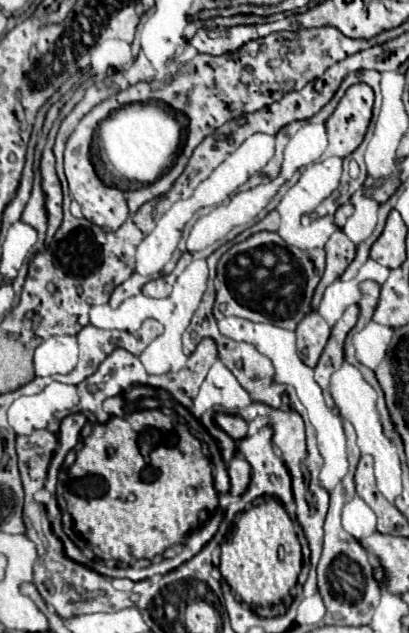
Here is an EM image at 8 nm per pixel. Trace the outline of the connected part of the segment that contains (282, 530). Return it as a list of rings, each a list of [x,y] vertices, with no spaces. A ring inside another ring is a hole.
[[[266,498],[258,506],[252,506],[250,510],[240,514],[230,531],[229,537],[222,542],[220,552],[222,552],[222,560],[220,560],[218,568],[220,568],[222,576],[224,576],[224,580],[230,584],[230,588],[248,606],[272,608],[276,604],[282,604],[284,598],[290,594],[290,590],[296,586],[298,574],[302,572],[302,552],[300,552],[300,546],[298,546],[298,538],[296,538],[292,520],[288,518],[288,514],[282,508],[282,504],[278,500],[274,500],[274,498]],[[280,546],[286,548],[286,556],[284,556],[282,562],[278,560],[278,548]]]

